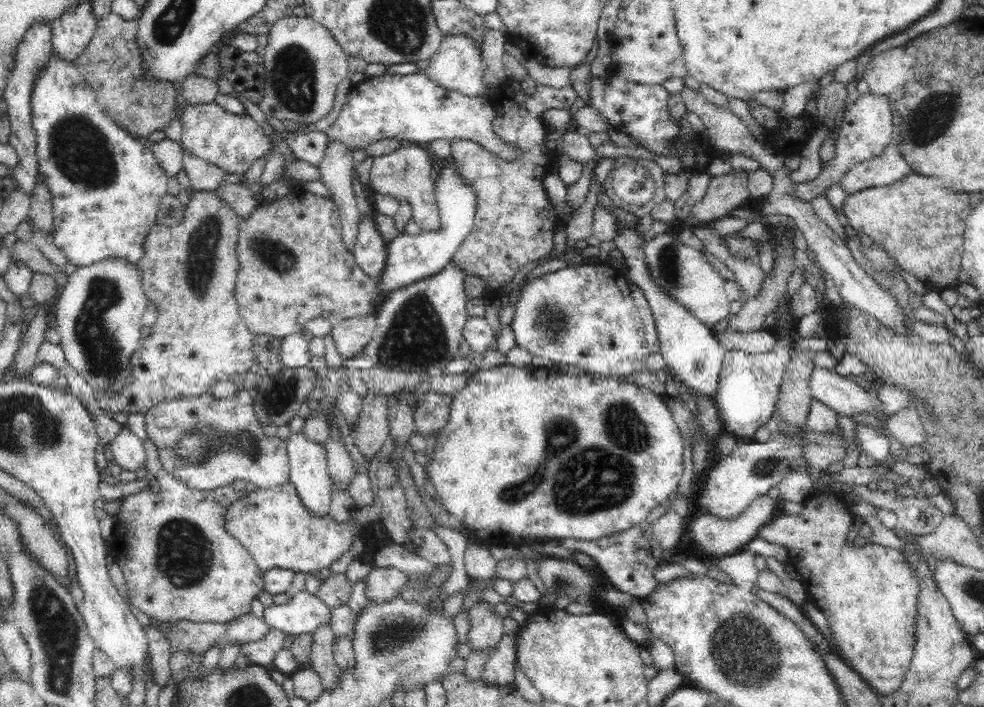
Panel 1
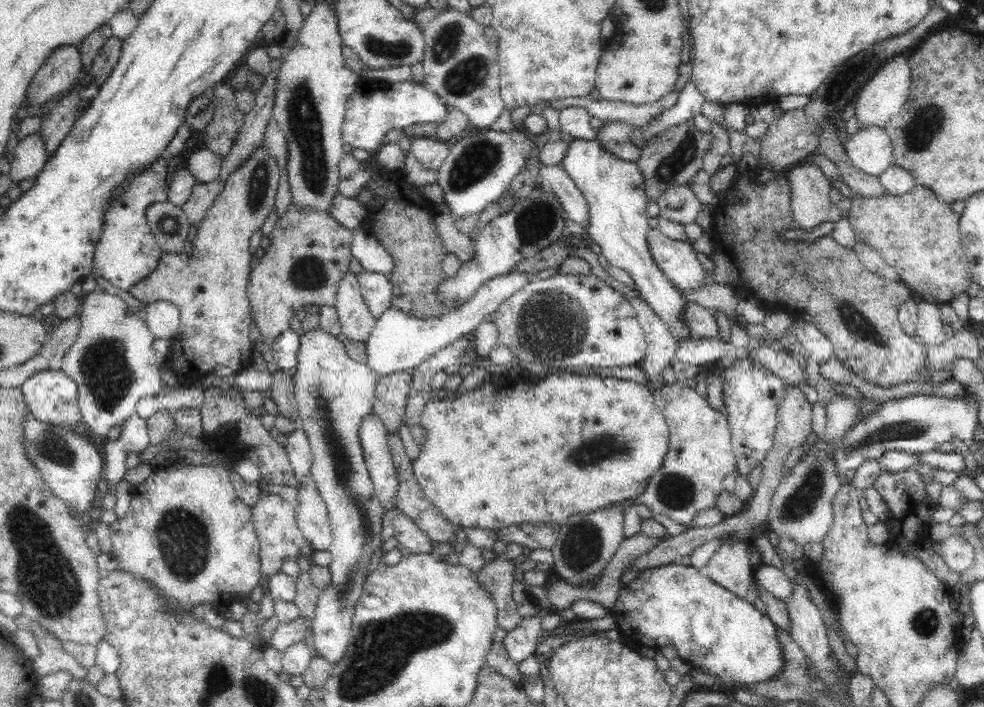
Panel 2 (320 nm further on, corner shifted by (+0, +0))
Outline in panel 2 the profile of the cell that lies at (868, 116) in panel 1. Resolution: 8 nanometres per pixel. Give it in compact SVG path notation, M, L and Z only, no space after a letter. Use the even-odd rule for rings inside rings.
M875 126L860 128L848 139L847 155L852 165L873 177L879 177L895 164L886 129Z

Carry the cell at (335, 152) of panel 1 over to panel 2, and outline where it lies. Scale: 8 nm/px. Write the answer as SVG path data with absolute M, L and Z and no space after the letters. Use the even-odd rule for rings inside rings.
M348 271L342 278L337 288L335 300L341 332L352 343L364 343L374 330L376 320L361 295L357 276Z

